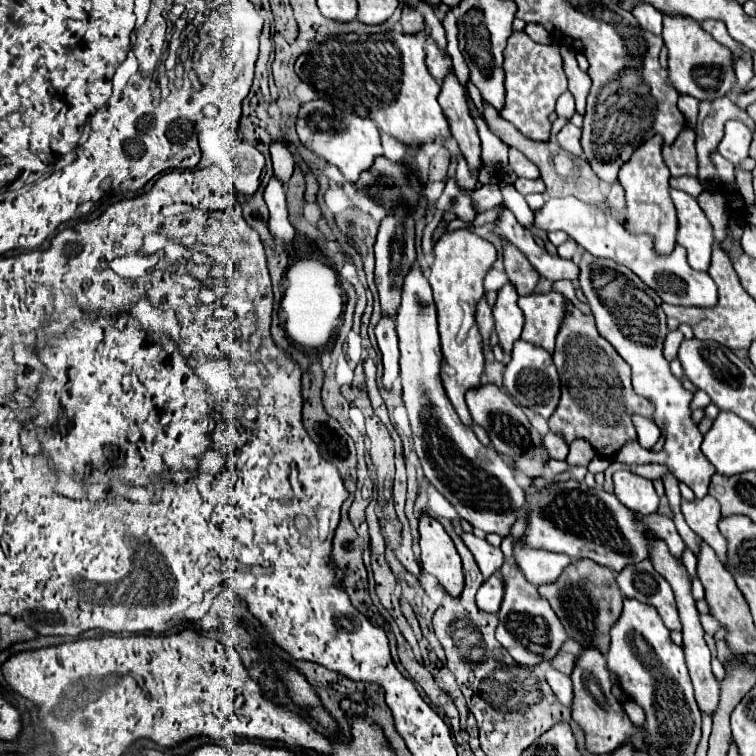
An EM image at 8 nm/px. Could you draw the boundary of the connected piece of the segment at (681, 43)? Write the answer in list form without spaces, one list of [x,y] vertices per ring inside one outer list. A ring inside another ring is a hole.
[[[664,14],[662,38],[668,48],[668,84],[672,84],[678,94],[688,94],[696,100],[716,100],[736,88],[732,52],[728,52],[728,48],[712,40],[712,36],[702,30],[692,34],[688,18]]]

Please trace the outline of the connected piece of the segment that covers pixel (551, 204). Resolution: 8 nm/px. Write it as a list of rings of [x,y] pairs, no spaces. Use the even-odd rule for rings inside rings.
[[[572,196],[568,198],[552,198],[544,204],[540,212],[536,212],[536,226],[550,232],[550,230],[562,230],[570,238],[578,242],[580,248],[590,252],[596,258],[610,258],[626,268],[630,268],[644,284],[648,284],[656,294],[668,302],[668,304],[680,304],[680,306],[698,306],[708,308],[716,304],[718,290],[714,280],[708,272],[698,272],[690,268],[686,260],[686,252],[682,246],[674,246],[674,250],[668,256],[662,256],[654,250],[652,236],[648,234],[630,234],[624,228],[624,216],[618,216],[612,212],[608,204],[586,204]]]

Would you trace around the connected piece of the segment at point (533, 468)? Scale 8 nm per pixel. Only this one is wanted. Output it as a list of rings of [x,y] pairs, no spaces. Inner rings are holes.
[[[486,384],[486,386],[480,386],[476,390],[470,390],[466,394],[466,404],[470,408],[474,422],[480,424],[488,432],[492,446],[498,454],[508,456],[514,462],[514,468],[518,472],[522,472],[524,476],[528,476],[530,480],[542,478],[544,468],[546,468],[548,458],[550,458],[544,444],[542,444],[542,436],[532,428],[526,414],[522,412],[522,408],[516,406],[502,388]]]

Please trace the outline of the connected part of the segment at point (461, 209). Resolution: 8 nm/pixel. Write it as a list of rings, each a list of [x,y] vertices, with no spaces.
[[[448,180],[446,182],[446,188],[438,200],[438,206],[436,210],[442,214],[442,212],[456,212],[460,220],[466,220],[466,222],[472,222],[476,212],[472,208],[472,198],[470,194],[464,194],[458,186],[456,186],[456,180]]]

